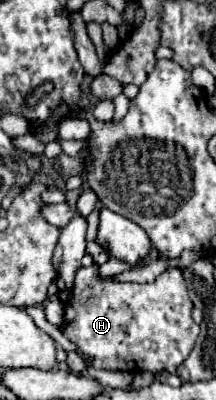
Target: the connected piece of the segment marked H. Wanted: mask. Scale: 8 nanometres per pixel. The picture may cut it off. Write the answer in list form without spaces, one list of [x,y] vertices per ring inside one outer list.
[[[98,265],[82,267],[76,273],[72,299],[66,305],[64,329],[62,333],[78,345],[78,353],[92,357],[92,367],[110,369],[110,371],[170,371],[176,373],[176,367],[190,355],[200,327],[192,321],[192,301],[186,291],[182,271],[164,271],[156,277],[154,283],[118,283],[114,279],[100,279]]]

